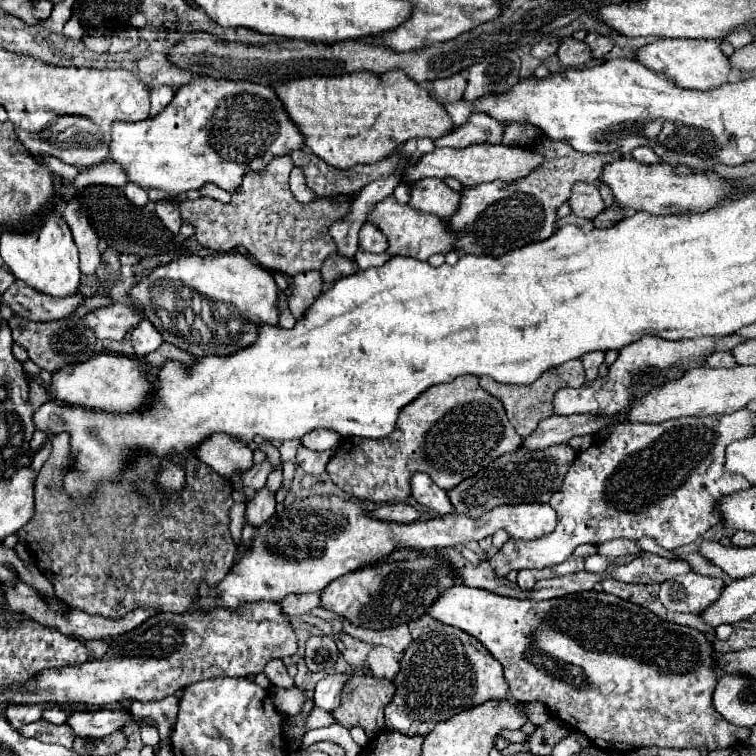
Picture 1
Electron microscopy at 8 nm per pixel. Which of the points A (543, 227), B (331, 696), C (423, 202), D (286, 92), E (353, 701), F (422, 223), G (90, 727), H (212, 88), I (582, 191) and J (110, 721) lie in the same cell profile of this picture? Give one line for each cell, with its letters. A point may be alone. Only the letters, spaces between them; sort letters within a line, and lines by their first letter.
A
B
C
D
E
F
G J
H
I

